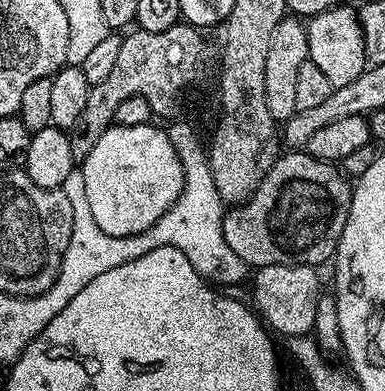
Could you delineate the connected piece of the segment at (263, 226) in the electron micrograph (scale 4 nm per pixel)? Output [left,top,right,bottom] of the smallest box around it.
[223,149,352,268]

